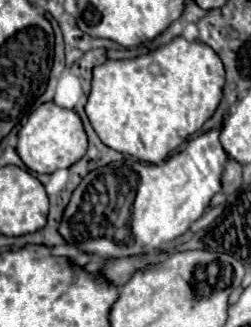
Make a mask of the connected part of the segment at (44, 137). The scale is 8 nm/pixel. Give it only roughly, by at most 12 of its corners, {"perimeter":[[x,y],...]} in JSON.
{"perimeter":[[46,102],[28,116],[16,152],[52,174],[84,156],[74,110]]}

